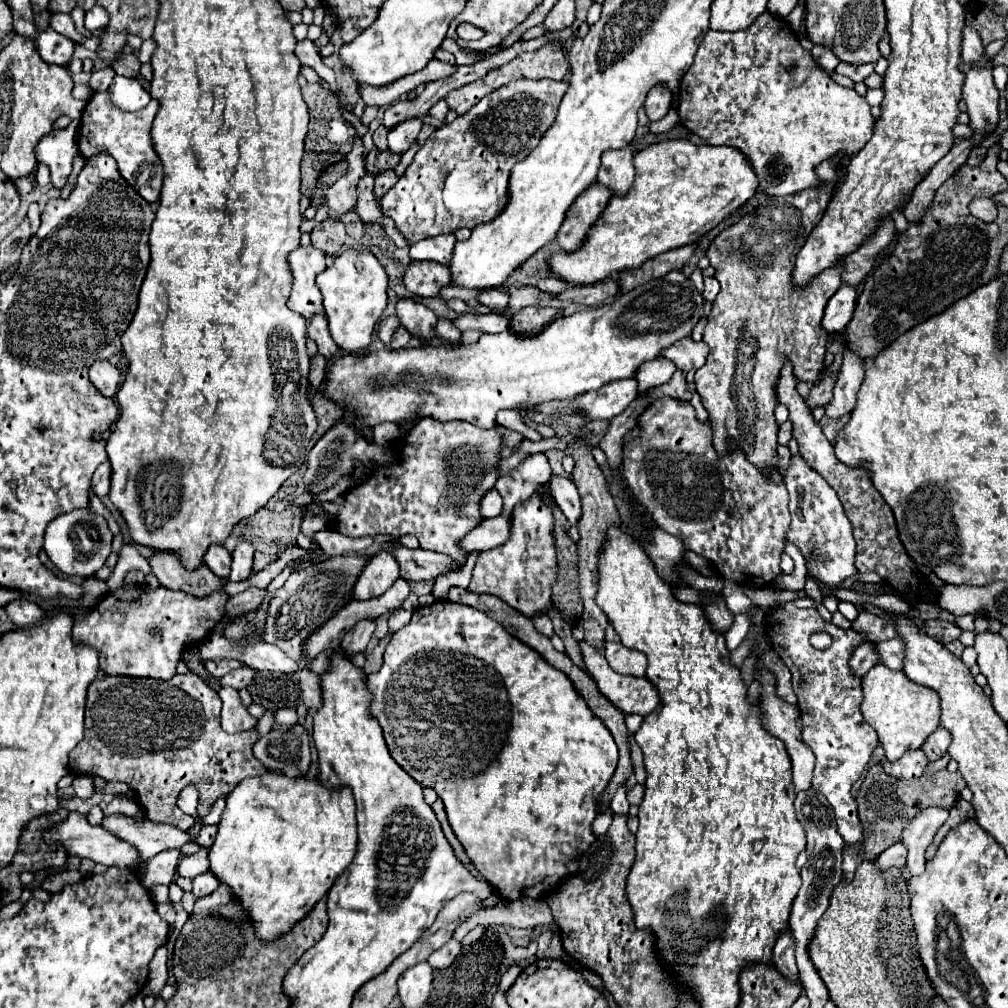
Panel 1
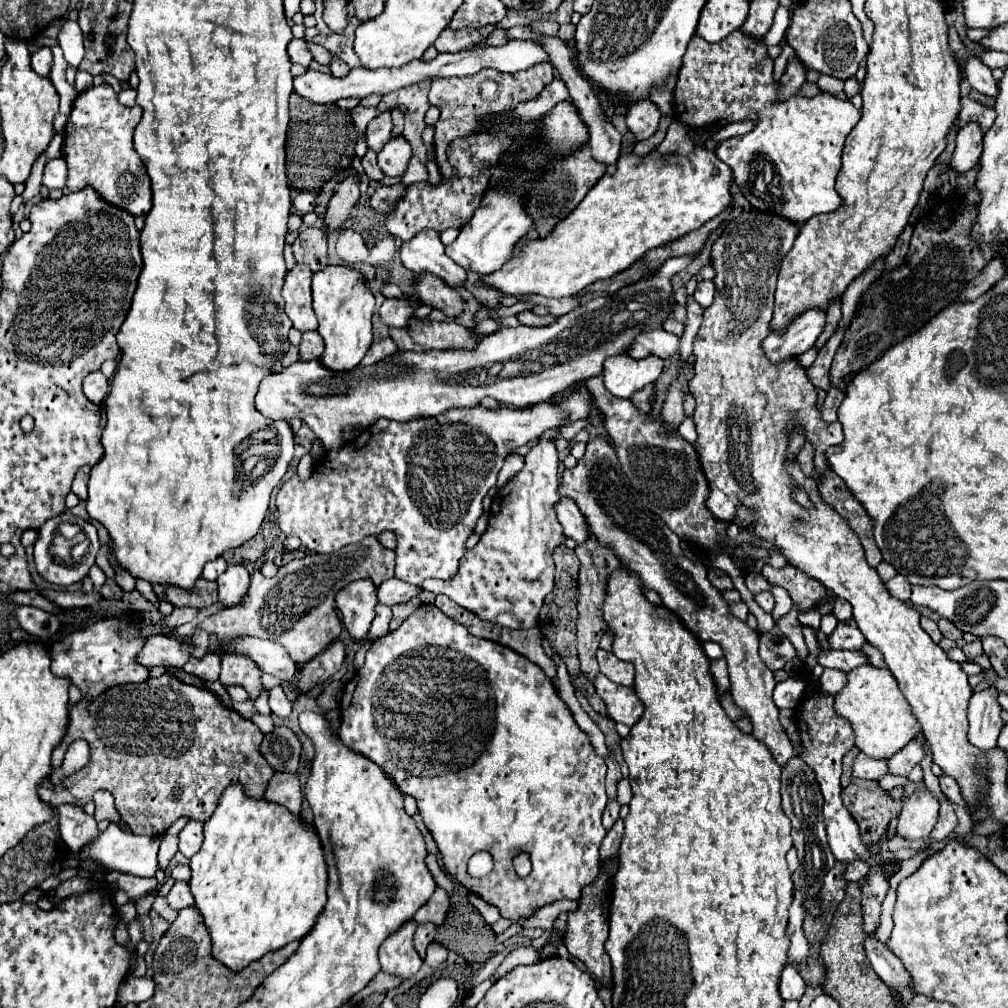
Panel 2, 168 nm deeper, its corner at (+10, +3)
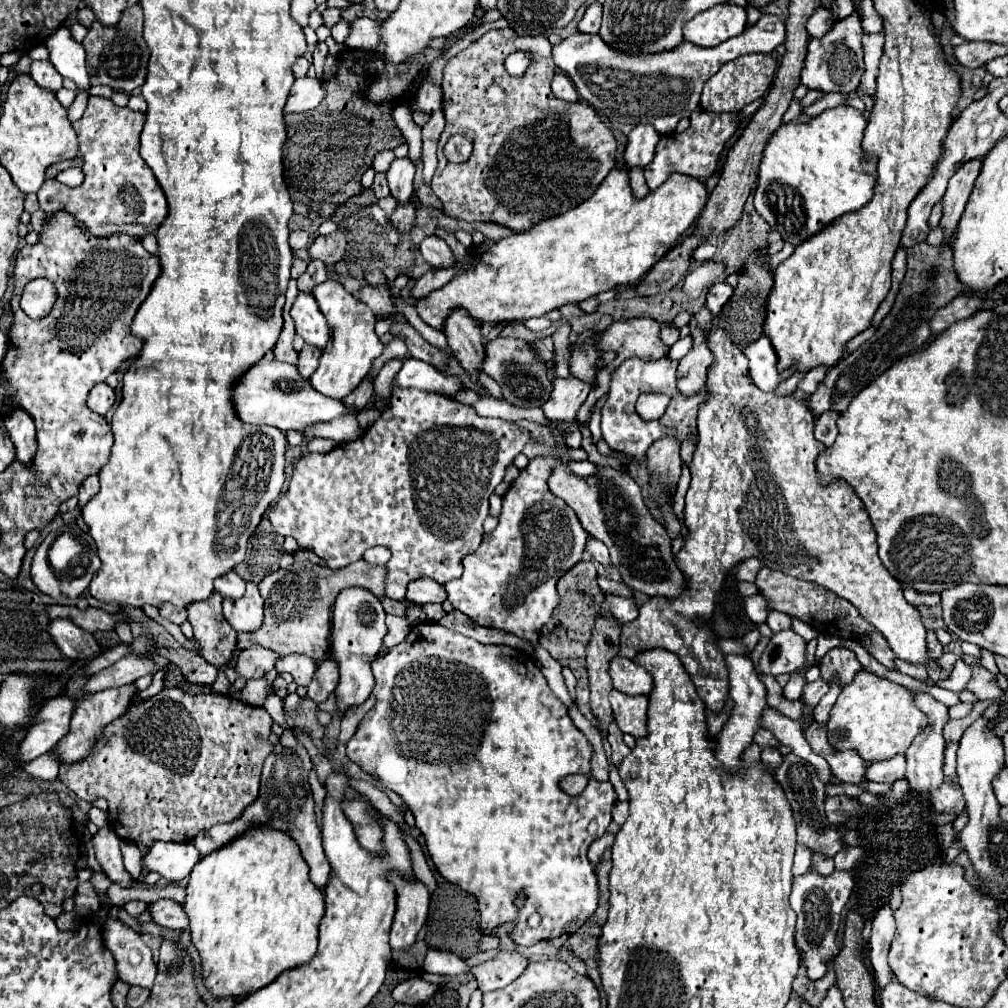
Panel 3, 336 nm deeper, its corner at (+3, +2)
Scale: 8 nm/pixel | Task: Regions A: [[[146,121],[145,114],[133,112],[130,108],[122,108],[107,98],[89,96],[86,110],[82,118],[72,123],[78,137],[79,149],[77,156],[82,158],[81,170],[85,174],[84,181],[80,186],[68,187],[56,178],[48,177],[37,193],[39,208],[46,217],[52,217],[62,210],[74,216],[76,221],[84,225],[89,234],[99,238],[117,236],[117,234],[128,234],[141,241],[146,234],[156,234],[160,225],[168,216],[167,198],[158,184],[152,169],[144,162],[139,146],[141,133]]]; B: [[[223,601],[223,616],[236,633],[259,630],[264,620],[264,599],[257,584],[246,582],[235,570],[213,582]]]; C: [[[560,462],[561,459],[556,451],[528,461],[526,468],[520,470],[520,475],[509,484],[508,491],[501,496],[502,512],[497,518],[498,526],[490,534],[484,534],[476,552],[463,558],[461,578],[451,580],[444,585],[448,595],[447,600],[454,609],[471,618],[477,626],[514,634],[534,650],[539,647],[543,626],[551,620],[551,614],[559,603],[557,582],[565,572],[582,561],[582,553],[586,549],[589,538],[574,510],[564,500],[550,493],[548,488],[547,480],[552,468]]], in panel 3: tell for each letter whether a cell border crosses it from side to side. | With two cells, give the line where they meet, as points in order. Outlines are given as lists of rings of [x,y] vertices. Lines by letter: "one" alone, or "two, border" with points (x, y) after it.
A: one
B: two, border (247, 582), (244, 592), (240, 597), (224, 599)
C: one

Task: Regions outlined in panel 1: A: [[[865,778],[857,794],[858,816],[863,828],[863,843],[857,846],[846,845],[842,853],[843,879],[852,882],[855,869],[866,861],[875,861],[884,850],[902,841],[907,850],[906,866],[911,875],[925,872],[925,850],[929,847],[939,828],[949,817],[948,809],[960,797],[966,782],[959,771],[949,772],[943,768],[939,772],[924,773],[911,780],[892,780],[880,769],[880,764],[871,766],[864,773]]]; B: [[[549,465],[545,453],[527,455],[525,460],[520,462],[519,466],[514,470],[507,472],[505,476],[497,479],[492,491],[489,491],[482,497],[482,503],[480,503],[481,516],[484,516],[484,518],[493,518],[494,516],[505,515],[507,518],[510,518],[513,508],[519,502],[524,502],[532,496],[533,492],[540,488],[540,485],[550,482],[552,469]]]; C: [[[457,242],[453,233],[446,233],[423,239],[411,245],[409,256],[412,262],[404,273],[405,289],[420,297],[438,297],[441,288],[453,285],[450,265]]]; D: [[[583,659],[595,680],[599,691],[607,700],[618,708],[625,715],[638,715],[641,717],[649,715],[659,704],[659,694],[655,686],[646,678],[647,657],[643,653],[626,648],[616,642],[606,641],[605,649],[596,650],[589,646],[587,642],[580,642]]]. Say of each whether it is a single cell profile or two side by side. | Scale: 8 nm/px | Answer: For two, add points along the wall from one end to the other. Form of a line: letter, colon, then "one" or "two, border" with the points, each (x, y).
A: two, border (947, 809), (933, 804), (924, 807), (903, 826), (900, 840)
B: two, border (493, 487), (502, 498), (502, 514)
C: two, border (412, 261), (431, 260), (443, 263), (449, 267)
D: two, border (604, 649), (604, 657), (614, 671), (624, 675), (645, 677)

